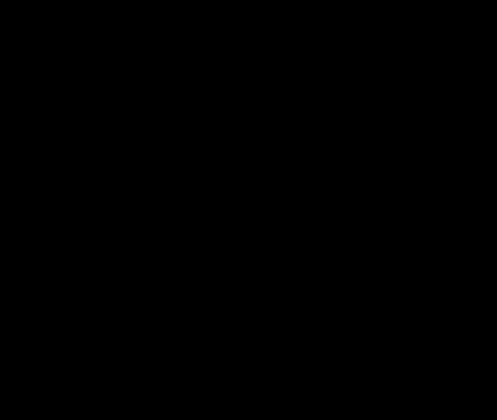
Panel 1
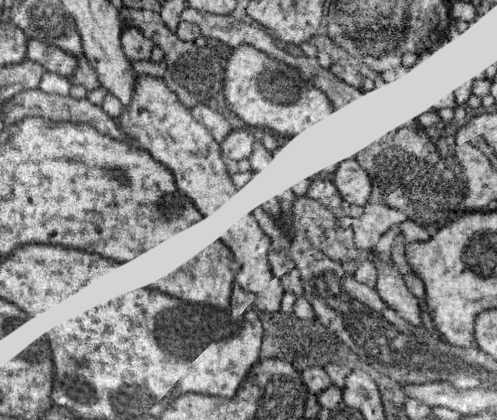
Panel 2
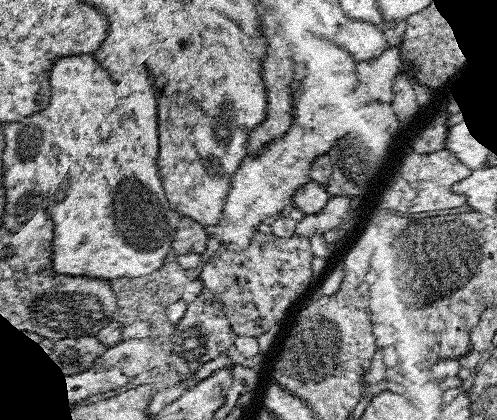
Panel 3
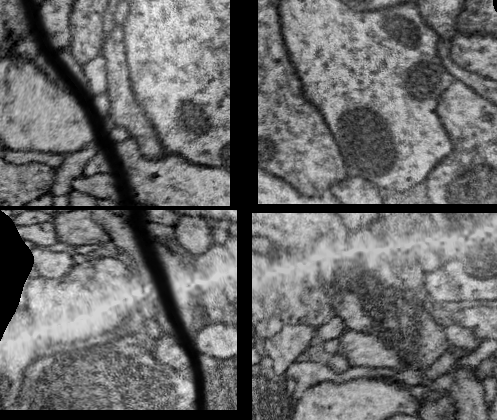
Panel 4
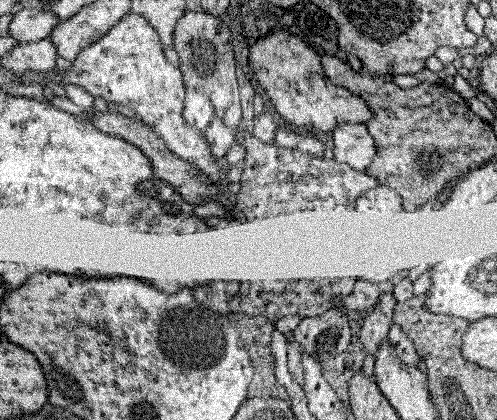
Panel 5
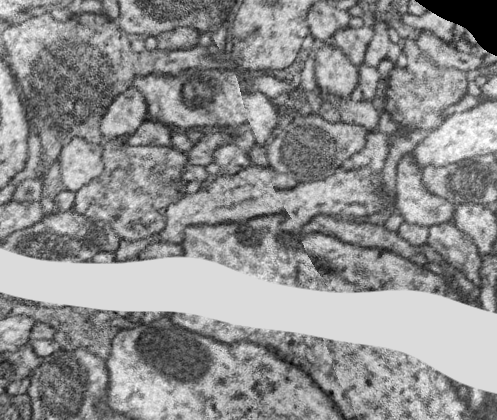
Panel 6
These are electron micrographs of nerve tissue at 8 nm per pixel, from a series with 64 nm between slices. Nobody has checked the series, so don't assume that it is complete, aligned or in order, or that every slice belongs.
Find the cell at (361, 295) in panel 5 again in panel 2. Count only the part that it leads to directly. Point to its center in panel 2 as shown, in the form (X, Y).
(368, 275)

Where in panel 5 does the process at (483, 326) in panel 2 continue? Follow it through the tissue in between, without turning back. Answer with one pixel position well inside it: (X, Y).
(485, 341)

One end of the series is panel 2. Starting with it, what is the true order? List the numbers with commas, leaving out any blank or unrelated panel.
2, 4, 6, 3, 5

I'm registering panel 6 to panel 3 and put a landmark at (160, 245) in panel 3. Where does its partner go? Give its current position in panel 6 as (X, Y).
(144, 330)

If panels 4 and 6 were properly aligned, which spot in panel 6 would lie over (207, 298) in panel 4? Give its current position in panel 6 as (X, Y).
(162, 132)

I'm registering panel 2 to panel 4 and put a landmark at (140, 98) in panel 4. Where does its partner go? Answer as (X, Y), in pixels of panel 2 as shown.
(84, 129)

